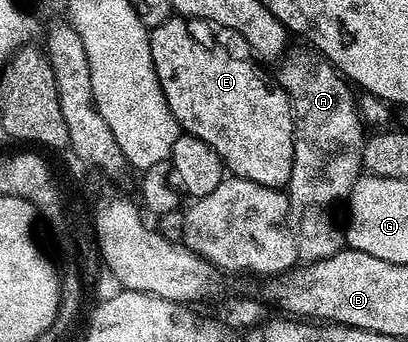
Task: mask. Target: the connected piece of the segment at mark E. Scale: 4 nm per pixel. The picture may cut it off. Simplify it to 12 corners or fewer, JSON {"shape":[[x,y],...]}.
{"shape":[[149,31],[167,108],[230,175],[288,187],[288,96],[196,42]]}

